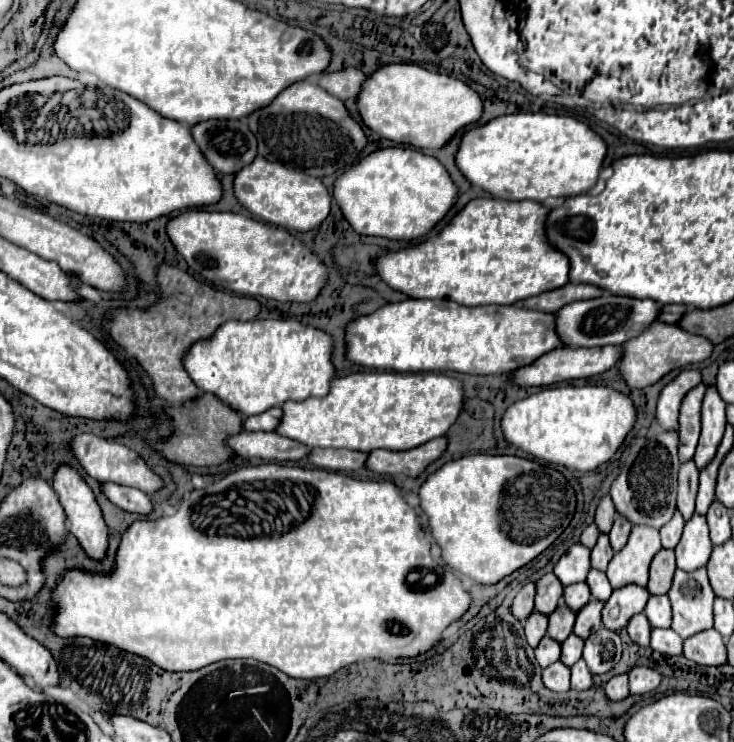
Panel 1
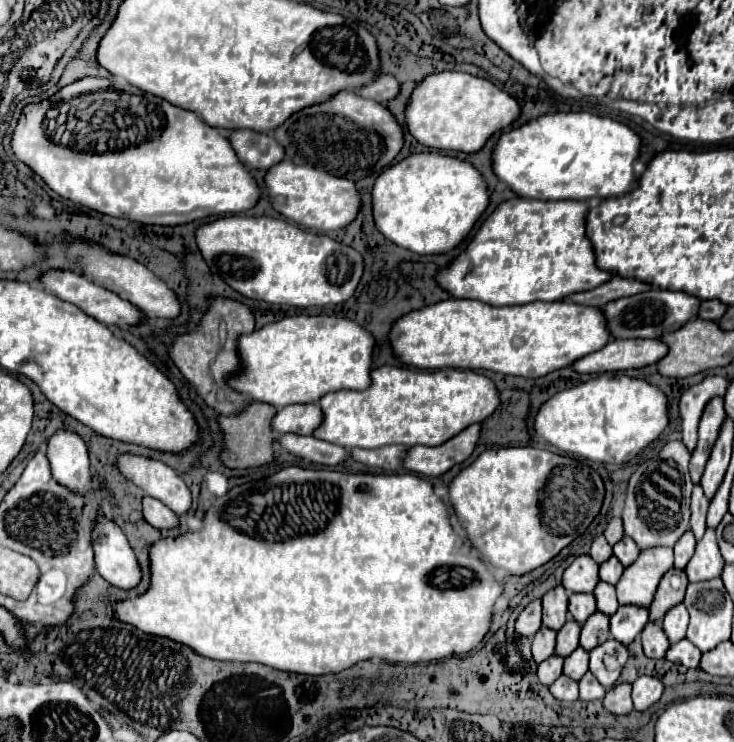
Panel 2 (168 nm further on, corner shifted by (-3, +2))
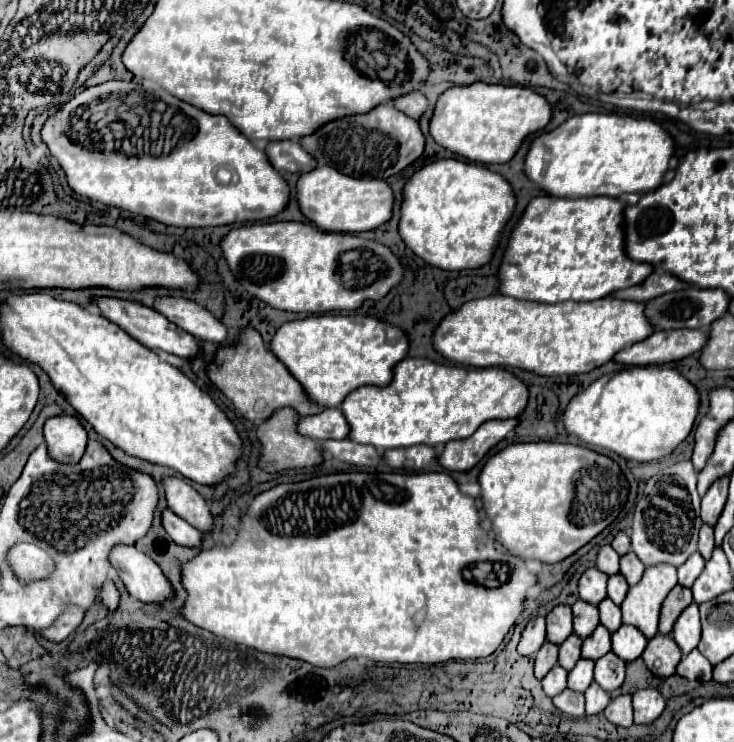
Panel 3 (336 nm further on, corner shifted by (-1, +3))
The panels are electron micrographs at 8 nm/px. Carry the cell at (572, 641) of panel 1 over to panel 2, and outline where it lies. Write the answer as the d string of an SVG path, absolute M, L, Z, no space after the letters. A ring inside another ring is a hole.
M578 647L570 657L564 659L564 675L570 677L572 681L580 681L586 671L588 671L588 653L582 647Z

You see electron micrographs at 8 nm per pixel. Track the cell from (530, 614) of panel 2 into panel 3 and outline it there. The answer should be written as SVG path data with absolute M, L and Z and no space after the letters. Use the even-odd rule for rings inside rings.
M538 616L534 620L530 620L526 624L526 628L522 630L520 642L518 642L518 652L522 656L534 656L534 652L538 652L540 644L544 644L546 640L546 626L544 626L544 618Z

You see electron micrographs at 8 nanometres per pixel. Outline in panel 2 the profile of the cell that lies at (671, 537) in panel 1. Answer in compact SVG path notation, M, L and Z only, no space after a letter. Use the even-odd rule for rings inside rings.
M686 531L686 533L680 537L678 545L674 547L674 557L676 557L676 567L678 567L678 569L682 569L682 571L686 569L690 557L694 555L694 549L696 549L696 539L694 539L692 531Z

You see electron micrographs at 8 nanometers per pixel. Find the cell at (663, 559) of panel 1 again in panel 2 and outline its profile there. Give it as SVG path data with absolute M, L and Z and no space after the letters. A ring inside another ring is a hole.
M670 569L662 577L658 591L654 595L654 601L650 605L650 621L660 623L660 619L666 615L668 609L682 603L682 597L686 593L686 585L688 585L686 573L680 569Z

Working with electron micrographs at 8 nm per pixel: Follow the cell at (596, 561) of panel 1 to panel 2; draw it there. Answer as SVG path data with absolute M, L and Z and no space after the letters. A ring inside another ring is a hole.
M616 557L608 559L608 561L602 563L602 567L600 567L600 579L606 581L606 583L610 583L610 585L616 585L618 579L622 577L622 573L624 573L624 565L622 565Z

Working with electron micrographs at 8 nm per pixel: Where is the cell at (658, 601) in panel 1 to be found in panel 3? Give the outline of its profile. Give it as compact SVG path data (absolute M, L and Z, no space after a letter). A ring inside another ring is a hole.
M692 602L688 608L684 608L680 618L674 622L674 628L670 634L682 652L690 652L692 648L698 646L698 642L700 642L700 614L696 608L696 602Z

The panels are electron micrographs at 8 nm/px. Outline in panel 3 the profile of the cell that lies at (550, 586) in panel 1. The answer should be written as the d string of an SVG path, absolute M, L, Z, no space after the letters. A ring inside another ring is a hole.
M554 606L546 616L548 640L554 644L562 644L572 632L572 610L570 606Z

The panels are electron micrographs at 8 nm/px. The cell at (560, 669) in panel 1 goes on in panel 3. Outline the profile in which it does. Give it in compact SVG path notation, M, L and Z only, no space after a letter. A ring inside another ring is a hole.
M566 688L558 696L554 696L552 702L568 716L584 716L584 696L580 692L572 692L570 688Z

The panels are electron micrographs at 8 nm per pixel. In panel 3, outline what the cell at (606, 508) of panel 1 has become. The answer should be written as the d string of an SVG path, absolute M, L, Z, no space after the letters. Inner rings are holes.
M618 532L614 538L612 538L612 548L622 556L626 552L630 552L630 538L626 532Z

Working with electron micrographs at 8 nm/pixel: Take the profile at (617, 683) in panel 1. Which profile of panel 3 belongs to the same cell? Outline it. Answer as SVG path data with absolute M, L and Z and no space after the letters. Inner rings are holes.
M630 694L616 696L606 706L604 716L616 726L630 726L632 724L632 698L630 698Z

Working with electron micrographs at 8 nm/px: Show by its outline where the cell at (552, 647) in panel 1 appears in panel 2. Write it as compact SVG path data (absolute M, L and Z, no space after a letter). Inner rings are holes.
M552 655L550 659L542 661L538 665L538 679L540 679L540 683L548 687L552 681L556 681L556 677L562 675L562 663L564 663L564 659L558 657L558 655Z

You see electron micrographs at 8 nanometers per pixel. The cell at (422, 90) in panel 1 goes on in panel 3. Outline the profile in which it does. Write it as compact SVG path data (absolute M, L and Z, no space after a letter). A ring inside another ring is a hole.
M474 82L468 86L448 88L438 96L430 118L430 136L442 148L472 162L502 164L516 154L524 136L544 128L548 120L550 104L530 88Z

